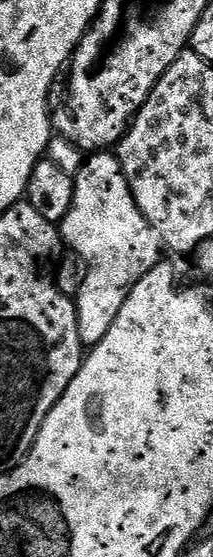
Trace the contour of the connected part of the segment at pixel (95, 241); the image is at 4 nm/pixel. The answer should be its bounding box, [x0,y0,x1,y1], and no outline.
[59,151,163,346]

